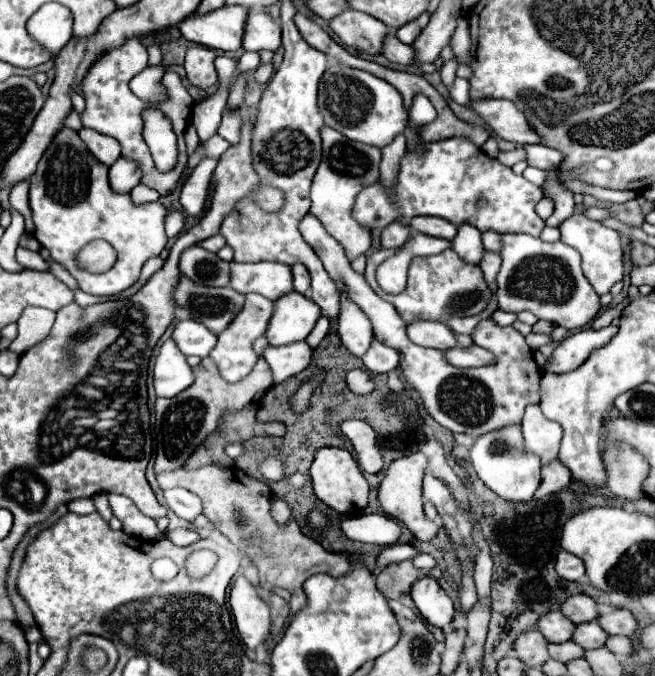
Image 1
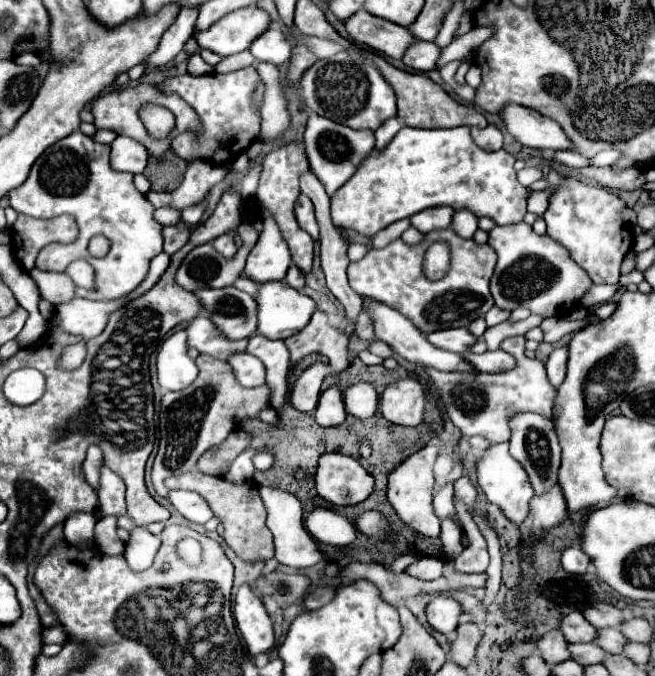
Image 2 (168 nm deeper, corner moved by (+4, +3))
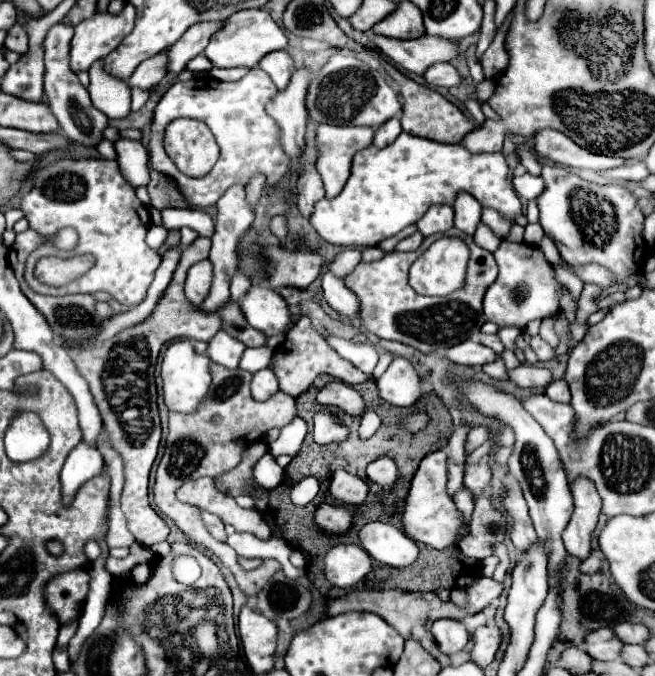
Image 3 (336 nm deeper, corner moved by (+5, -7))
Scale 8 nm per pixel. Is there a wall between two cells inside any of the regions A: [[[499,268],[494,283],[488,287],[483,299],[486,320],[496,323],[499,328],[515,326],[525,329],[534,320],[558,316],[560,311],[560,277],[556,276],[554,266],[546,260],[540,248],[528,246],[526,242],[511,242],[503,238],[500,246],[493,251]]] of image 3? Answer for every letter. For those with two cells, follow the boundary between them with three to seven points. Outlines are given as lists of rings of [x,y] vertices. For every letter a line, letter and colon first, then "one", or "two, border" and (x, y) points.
A: one

